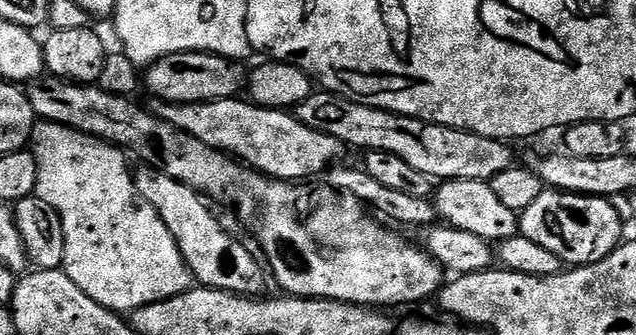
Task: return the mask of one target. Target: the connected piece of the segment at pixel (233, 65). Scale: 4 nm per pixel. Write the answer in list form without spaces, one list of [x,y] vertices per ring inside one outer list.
[[[202,50],[168,54],[144,71],[143,86],[154,94],[154,99],[162,102],[210,102],[236,98],[247,82],[247,70],[241,66],[244,65],[240,61],[205,54]]]

